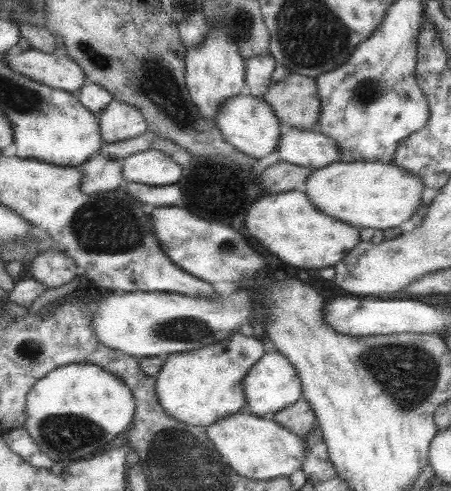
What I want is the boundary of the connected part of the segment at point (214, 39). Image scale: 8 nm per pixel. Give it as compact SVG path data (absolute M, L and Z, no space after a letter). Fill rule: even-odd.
M210 27L209 31L199 46L187 48L184 75L189 97L199 114L215 124L215 117L222 104L229 98L241 95L246 82L246 61L225 27Z

